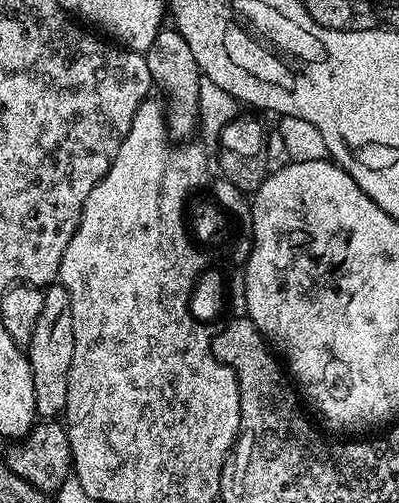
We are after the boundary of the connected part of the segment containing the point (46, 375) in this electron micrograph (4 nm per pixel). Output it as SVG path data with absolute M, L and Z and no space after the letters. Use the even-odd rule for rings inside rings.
M53 283L44 289L42 312L38 315L38 323L34 323L34 335L28 340L26 352L30 371L34 375L34 407L37 418L59 418L66 407L66 395L70 395L68 380L70 379L70 362L74 359L74 319L70 315L70 295L64 285Z

